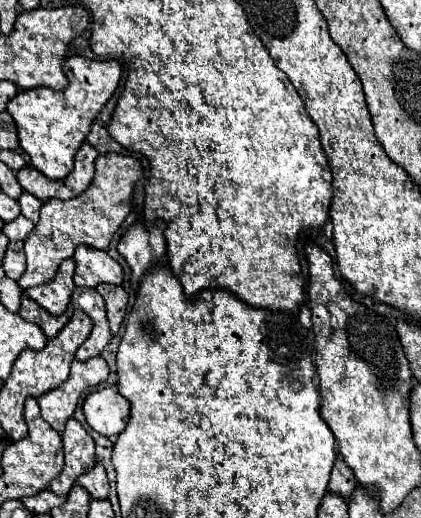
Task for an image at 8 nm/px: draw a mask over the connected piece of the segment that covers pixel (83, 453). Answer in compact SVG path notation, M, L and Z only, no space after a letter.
M68 419L66 429L62 431L62 443L64 443L66 465L64 465L60 477L56 477L50 483L50 489L56 495L68 495L68 491L72 489L76 479L82 473L90 471L92 465L96 463L94 439L86 433L86 429L76 419Z

